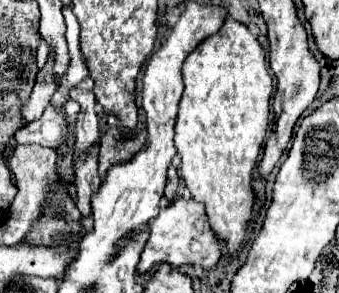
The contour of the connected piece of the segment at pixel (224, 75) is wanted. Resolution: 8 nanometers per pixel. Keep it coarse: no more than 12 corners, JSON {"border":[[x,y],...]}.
{"border":[[228,17],[184,61],[180,177],[238,253],[270,115],[264,49]]}

